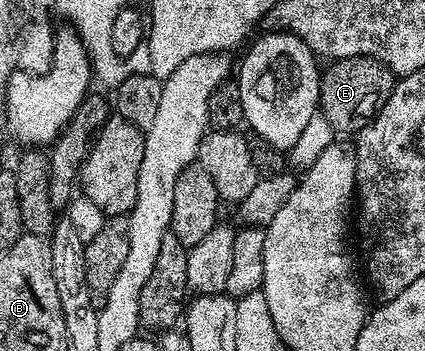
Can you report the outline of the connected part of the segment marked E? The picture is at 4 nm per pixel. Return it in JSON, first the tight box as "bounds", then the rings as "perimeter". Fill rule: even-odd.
{"bounds":[319,56,397,133],"perimeter":[[[351,56],[332,60],[329,68],[323,69],[320,78],[319,111],[328,119],[332,128],[340,132],[359,133],[368,121],[375,118],[380,108],[390,98],[397,77],[380,60],[372,56]]]}

